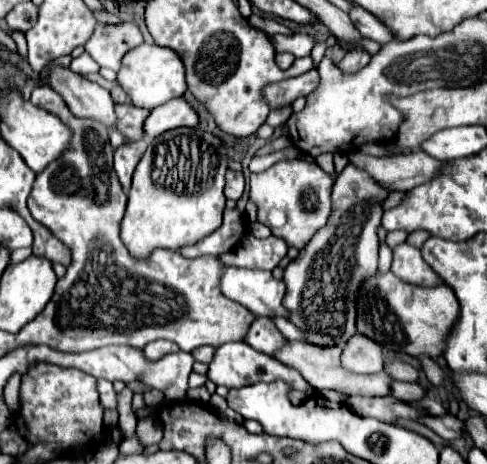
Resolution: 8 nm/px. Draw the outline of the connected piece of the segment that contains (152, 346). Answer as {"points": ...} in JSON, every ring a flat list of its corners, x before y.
{"points":[[154,340,148,346,144,346,144,354,148,356,148,360,156,360,156,358,170,354,170,352,178,352,178,346,172,344,170,340]]}

